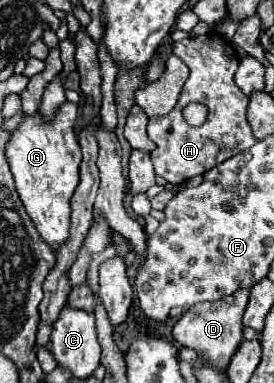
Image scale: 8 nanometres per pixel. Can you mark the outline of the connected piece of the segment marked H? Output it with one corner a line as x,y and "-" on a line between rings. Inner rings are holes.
211,32
175,42
173,54
177,54
191,68
191,74
171,114
149,118
147,134
155,142
155,150
151,152
155,174
163,176
173,186
179,186
197,174
209,172
223,160
249,150
257,138
253,136
253,130
245,118
249,96
243,94
235,84
235,72
239,66
235,46
219,34
-
191,102
201,102
209,108
207,120
201,126
189,126
181,114
183,108

